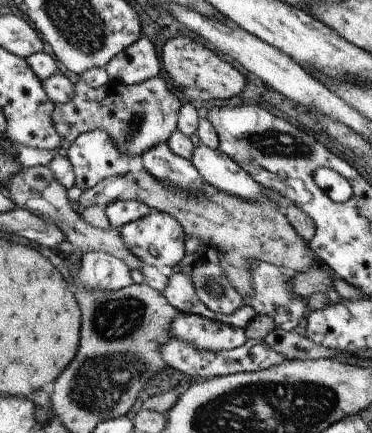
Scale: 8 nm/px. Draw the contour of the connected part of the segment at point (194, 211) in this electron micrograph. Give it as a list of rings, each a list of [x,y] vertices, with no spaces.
[[[141,169],[120,176],[105,177],[95,187],[82,190],[78,202],[81,207],[99,205],[105,208],[119,199],[135,199],[145,203],[152,210],[173,215],[184,226],[188,237],[197,237],[201,243],[217,247],[221,269],[231,281],[231,287],[237,289],[241,297],[251,297],[255,293],[253,275],[249,271],[251,261],[267,262],[295,274],[320,264],[317,255],[308,245],[315,233],[315,223],[295,203],[290,203],[285,209],[285,214],[282,214],[277,203],[267,196],[247,201],[223,193],[208,182],[205,182],[203,191],[205,193],[201,195],[181,191],[179,187],[171,187],[169,183],[157,181],[157,177]]]

